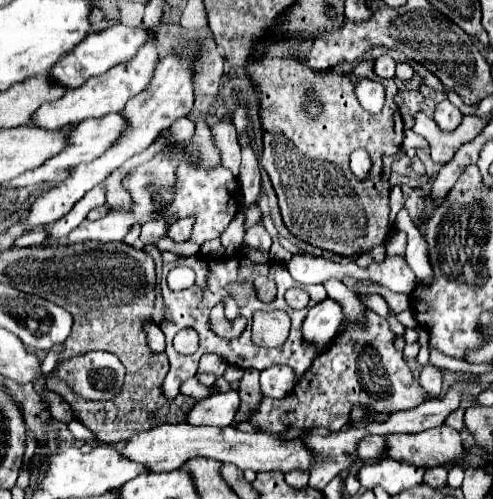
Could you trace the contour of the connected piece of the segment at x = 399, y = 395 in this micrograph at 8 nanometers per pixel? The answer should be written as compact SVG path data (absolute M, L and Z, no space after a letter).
M370 311L366 329L346 329L346 333L342 333L326 353L314 359L312 367L284 399L264 397L250 423L274 435L284 433L290 427L304 431L312 427L328 427L330 431L338 431L350 423L350 411L354 407L364 407L370 413L382 415L414 409L428 401L430 393L414 379L394 341L396 335L388 321Z

